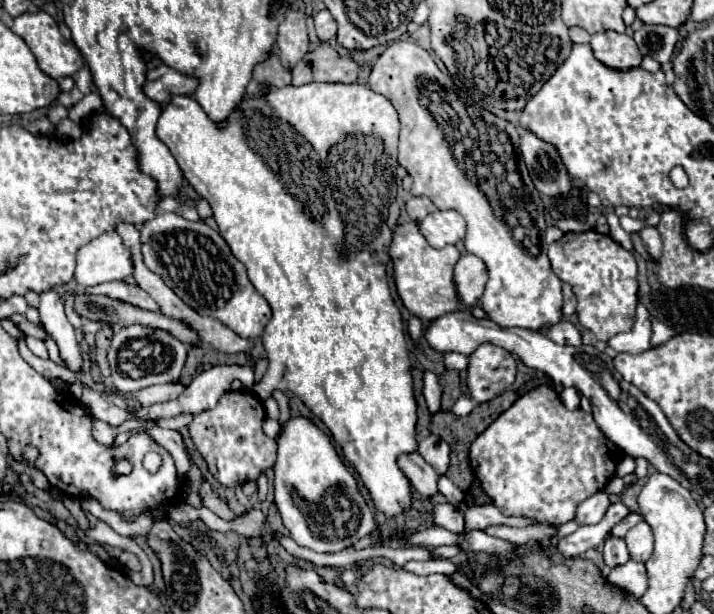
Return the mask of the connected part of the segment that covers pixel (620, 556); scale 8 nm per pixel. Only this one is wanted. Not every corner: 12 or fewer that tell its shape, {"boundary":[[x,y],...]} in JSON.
{"boundary":[[610,535],[604,543],[604,563],[624,565],[628,555],[624,539]]}

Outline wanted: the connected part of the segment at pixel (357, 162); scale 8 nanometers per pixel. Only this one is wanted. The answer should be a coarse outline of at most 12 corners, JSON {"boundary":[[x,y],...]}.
{"boundary":[[268,87],[156,133],[272,307],[268,371],[412,507],[400,121]]}

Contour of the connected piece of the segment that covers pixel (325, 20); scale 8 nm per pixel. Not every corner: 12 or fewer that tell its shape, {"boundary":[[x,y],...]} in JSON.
{"boundary":[[322,9],[314,15],[316,35],[322,43],[336,37],[336,21]]}

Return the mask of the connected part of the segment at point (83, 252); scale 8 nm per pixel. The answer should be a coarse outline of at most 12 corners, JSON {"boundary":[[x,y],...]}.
{"boundary":[[116,231],[82,245],[74,281],[92,287],[132,275]]}

